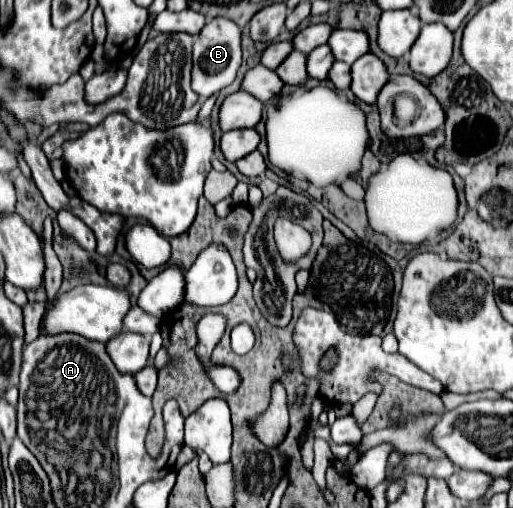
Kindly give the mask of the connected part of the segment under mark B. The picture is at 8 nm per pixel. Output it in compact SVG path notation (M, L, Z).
M215 18L205 24L205 28L195 36L193 44L193 68L191 68L191 88L201 100L219 94L221 88L235 80L241 66L241 30L235 22L225 18Z

